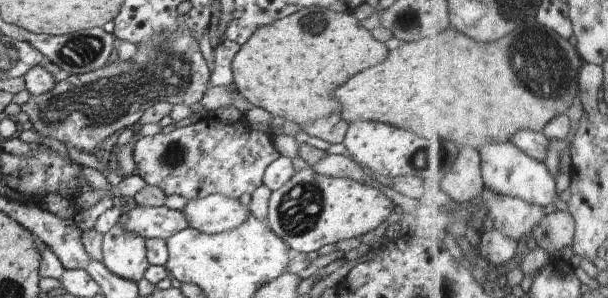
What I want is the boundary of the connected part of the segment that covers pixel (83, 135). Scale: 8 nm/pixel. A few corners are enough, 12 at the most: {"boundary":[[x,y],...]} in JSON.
{"boundary":[[195,34],[59,79],[20,110],[41,136],[99,154],[158,102],[209,88]]}

